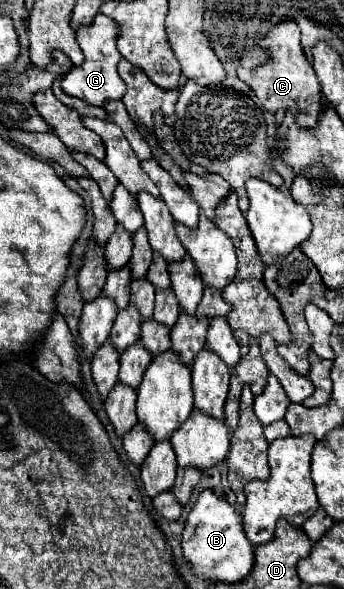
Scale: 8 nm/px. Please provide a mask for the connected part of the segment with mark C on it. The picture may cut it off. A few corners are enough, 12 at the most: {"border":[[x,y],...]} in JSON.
{"border":[[283,19],[257,45],[257,69],[237,67],[267,111],[299,109],[315,127],[321,87],[301,49],[299,27]]}

